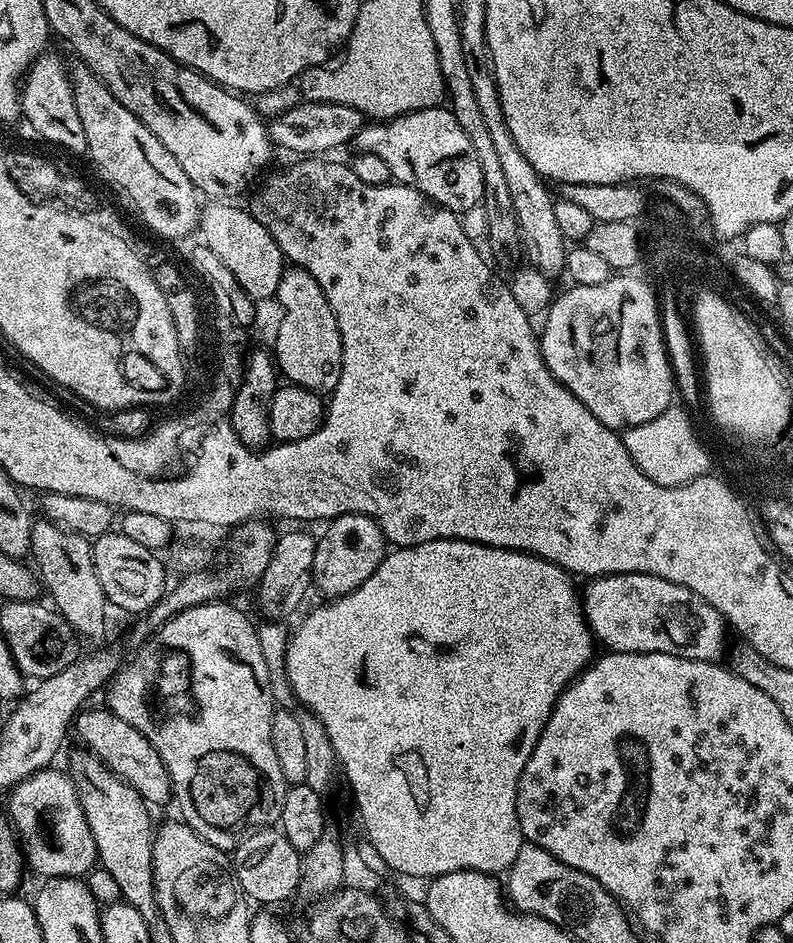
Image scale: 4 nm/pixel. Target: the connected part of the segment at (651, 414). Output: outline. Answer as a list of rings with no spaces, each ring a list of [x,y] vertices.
[[[616,274],[598,286],[578,284],[561,296],[559,293],[548,305],[543,317],[544,329],[541,327],[538,332],[540,353],[550,374],[554,374],[598,422],[613,430],[647,426],[650,418],[658,418],[658,414],[674,404],[674,373],[661,328],[658,296],[646,281],[632,275],[636,274]]]

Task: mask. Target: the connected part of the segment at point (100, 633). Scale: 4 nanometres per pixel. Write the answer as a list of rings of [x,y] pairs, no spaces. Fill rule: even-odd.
[[[40,518],[33,521],[31,528],[31,559],[34,558],[36,570],[49,592],[53,607],[77,632],[77,635],[95,644],[103,643],[106,634],[106,612],[110,610],[102,584],[98,582],[94,568],[91,541],[76,533],[67,533],[52,521]]]

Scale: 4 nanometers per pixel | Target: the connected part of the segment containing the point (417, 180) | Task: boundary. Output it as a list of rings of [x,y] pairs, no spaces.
[[[447,107],[420,108],[389,121],[366,124],[352,146],[357,153],[377,154],[386,162],[395,183],[418,189],[439,207],[465,214],[484,199],[484,179],[474,146]]]

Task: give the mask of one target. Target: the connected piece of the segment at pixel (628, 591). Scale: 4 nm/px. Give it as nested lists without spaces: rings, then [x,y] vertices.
[[[610,574],[597,576],[585,584],[588,585],[582,588],[584,616],[593,637],[605,649],[614,652],[661,652],[713,662],[725,655],[724,639],[729,629],[724,616],[718,614],[714,606],[698,598],[698,594],[686,590],[686,586],[678,586],[654,574]]]

